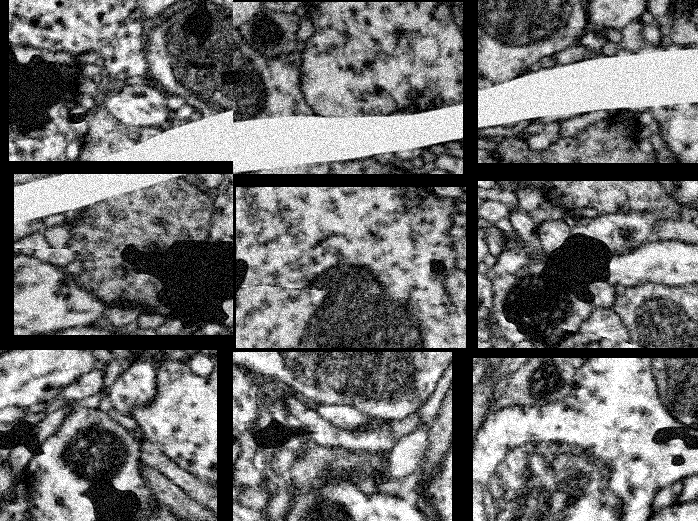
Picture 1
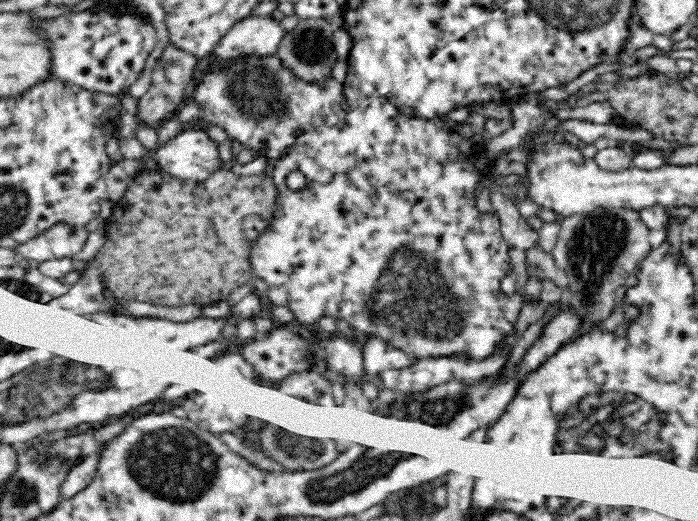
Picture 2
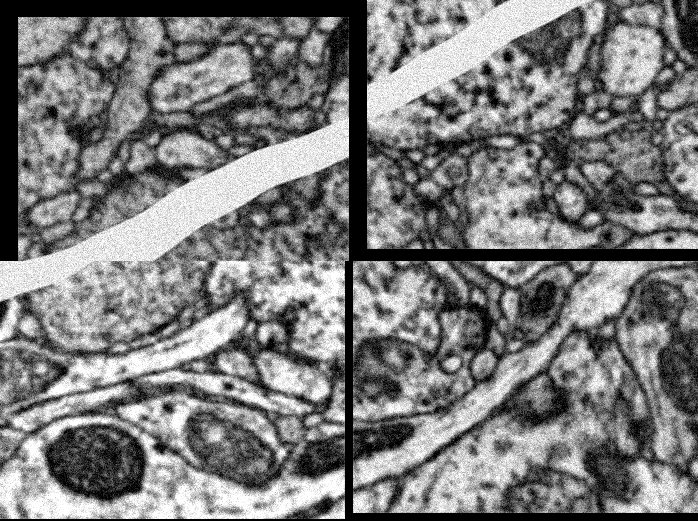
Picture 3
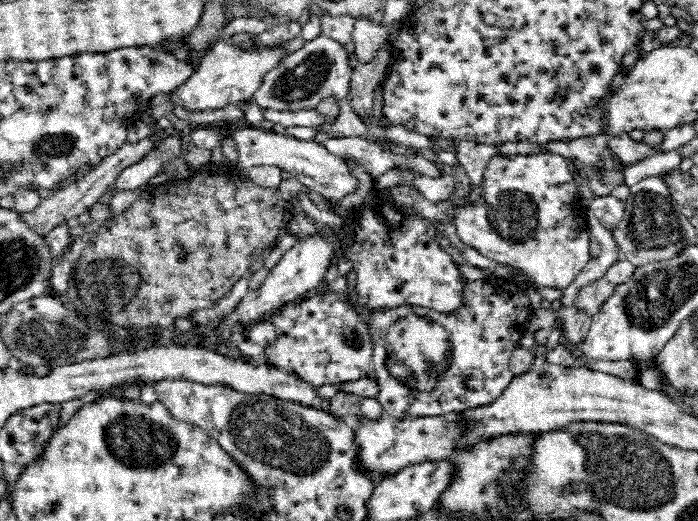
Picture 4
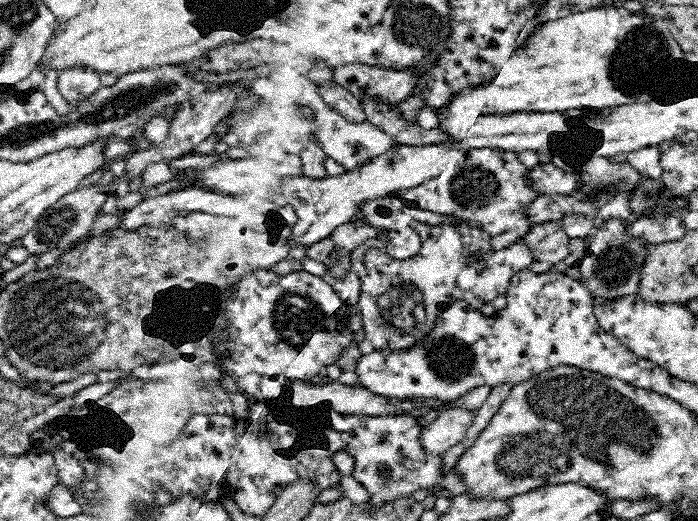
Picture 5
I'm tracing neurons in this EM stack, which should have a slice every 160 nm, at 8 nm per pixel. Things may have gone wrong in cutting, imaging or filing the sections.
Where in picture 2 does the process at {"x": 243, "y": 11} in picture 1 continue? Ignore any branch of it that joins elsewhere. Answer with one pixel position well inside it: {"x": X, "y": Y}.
{"x": 260, "y": 34}

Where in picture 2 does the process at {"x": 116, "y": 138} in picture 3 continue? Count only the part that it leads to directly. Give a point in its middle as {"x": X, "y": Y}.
{"x": 173, "y": 72}

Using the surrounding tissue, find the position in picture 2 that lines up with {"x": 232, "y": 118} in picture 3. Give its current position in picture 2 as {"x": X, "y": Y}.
{"x": 245, "y": 110}

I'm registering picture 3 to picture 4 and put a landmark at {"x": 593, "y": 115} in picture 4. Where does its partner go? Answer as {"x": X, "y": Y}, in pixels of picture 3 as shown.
{"x": 546, "y": 101}

